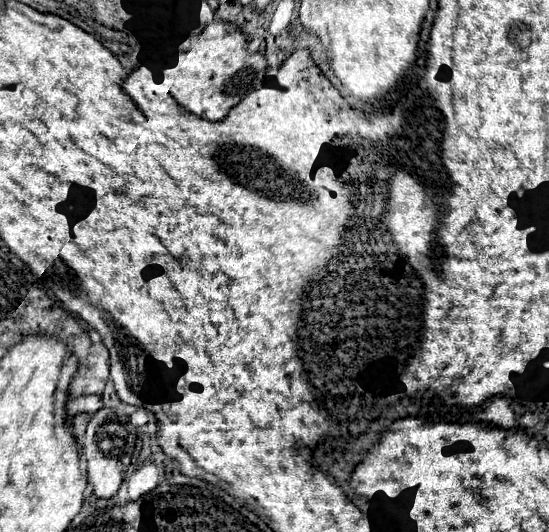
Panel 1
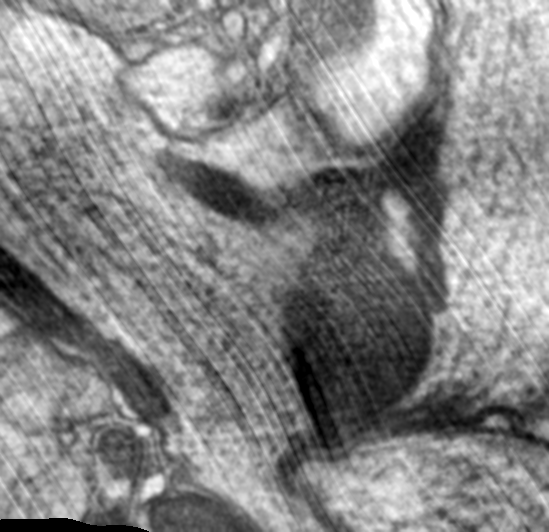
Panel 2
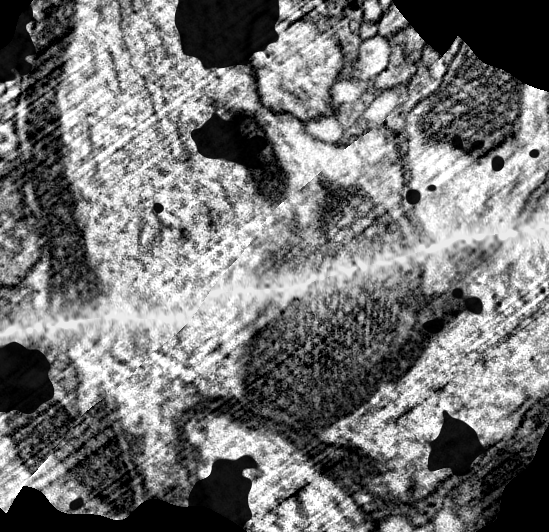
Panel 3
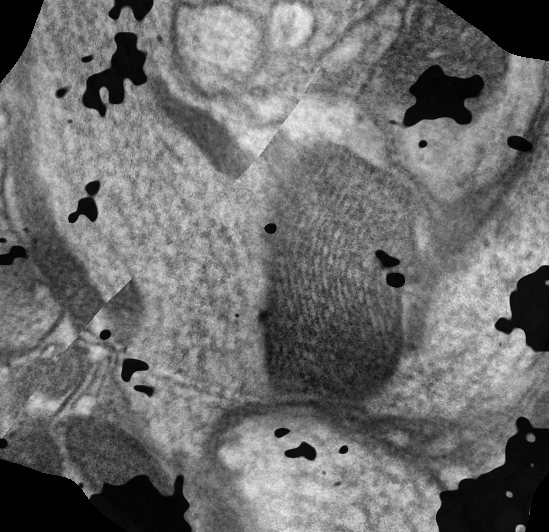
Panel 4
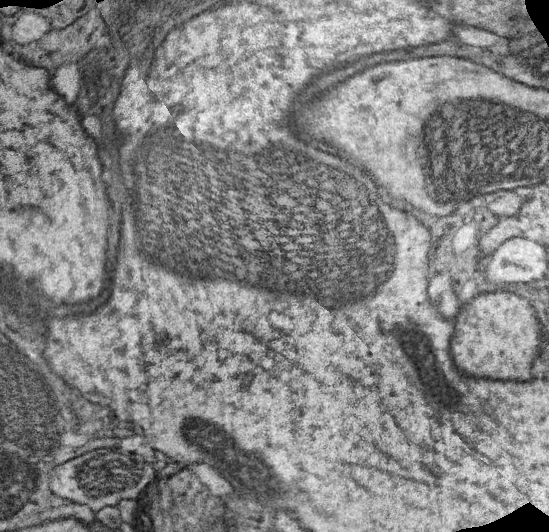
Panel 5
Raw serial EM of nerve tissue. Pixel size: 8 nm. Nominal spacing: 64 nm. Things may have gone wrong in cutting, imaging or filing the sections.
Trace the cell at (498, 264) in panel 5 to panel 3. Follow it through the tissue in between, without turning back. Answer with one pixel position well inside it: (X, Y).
(371, 60)

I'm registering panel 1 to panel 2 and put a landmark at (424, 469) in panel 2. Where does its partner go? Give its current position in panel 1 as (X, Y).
(434, 457)

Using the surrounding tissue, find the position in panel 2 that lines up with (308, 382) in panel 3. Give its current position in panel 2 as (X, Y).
(370, 359)

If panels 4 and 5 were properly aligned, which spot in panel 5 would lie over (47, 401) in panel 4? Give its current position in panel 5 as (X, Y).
(74, 474)

